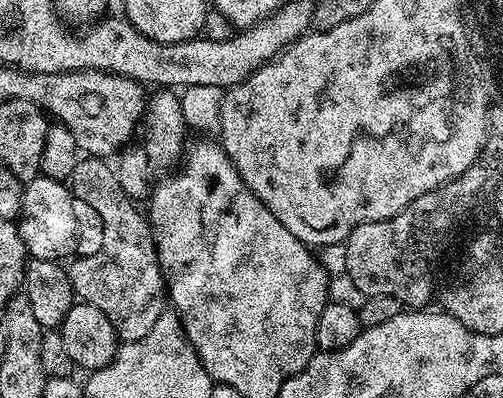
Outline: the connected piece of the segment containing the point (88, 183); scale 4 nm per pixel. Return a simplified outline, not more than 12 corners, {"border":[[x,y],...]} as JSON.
{"border":[[79,158],[68,187],[104,226],[69,265],[119,341],[167,311],[154,229],[115,169]]}

